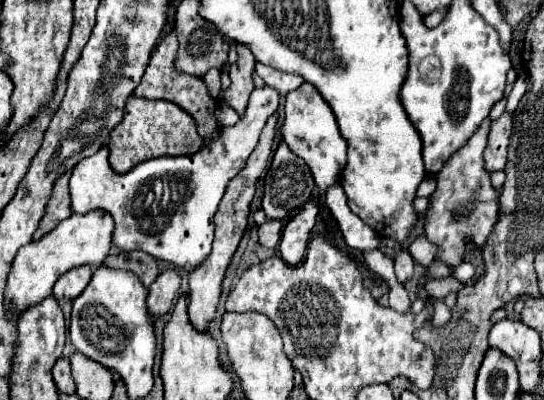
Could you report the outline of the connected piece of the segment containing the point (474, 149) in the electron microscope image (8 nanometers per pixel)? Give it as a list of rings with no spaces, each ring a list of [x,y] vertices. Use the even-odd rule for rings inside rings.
[[[490,119],[482,123],[470,141],[458,153],[454,153],[436,175],[438,187],[430,197],[424,229],[428,241],[440,245],[438,259],[450,267],[462,263],[468,249],[480,249],[486,243],[494,223],[498,221],[498,191],[494,191],[490,185],[490,173],[482,169],[482,151],[486,147],[488,129]]]

